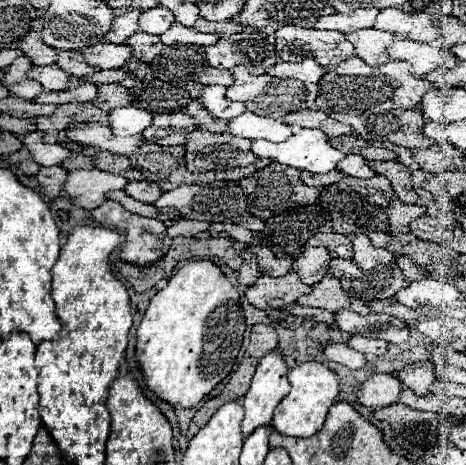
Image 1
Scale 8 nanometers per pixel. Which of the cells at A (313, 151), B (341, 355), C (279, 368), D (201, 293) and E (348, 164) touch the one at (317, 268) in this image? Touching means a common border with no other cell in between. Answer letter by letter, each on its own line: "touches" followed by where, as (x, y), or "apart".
A: apart
B: apart
C: apart
D: apart
E: apart

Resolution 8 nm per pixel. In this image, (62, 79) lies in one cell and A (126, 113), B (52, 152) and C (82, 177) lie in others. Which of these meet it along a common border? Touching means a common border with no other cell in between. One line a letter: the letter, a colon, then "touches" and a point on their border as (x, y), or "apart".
A: apart
B: apart
C: apart

